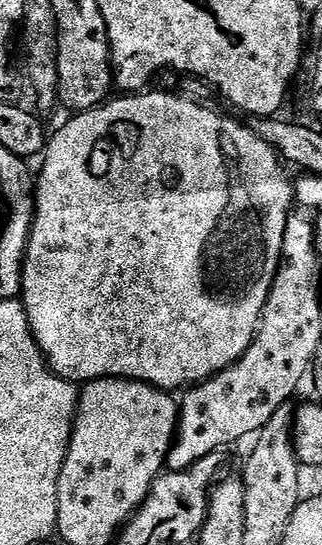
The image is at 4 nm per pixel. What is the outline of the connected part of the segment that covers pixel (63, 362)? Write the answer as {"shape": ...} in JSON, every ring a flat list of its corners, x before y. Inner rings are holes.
{"shape":[[151,91,128,93,120,97,124,99,113,98,93,111,73,114,65,127,51,132,42,155,44,164,34,183,36,216,32,219,28,251,24,254,24,312,28,314,32,336,44,352,52,372,77,385,86,384,91,379,137,379,162,391,176,393,231,367,244,356,246,349,250,349,260,330,260,317,280,268,286,225,294,210,294,183,291,178,288,180,280,156,266,141,256,136,251,126,244,124,243,127,238,120,203,107,200,104,203,102,195,98,180,93,167,95,164,91],[227,211,228,231,220,227],[227,259,228,271,220,264]]}

